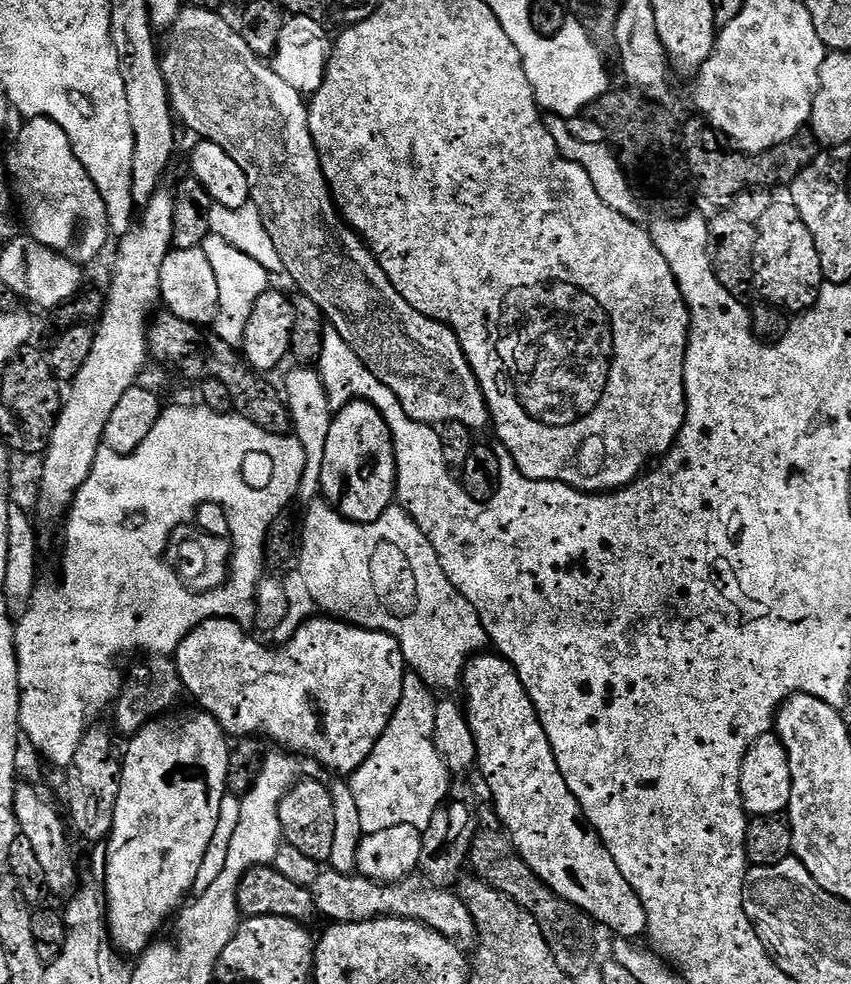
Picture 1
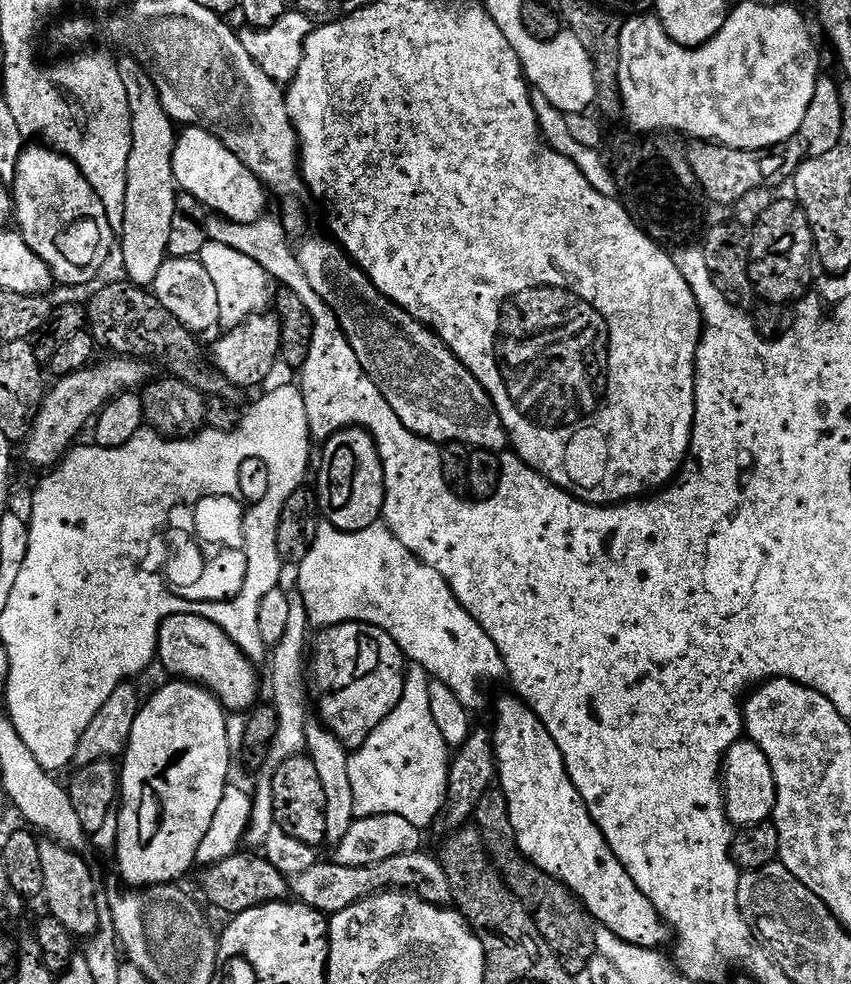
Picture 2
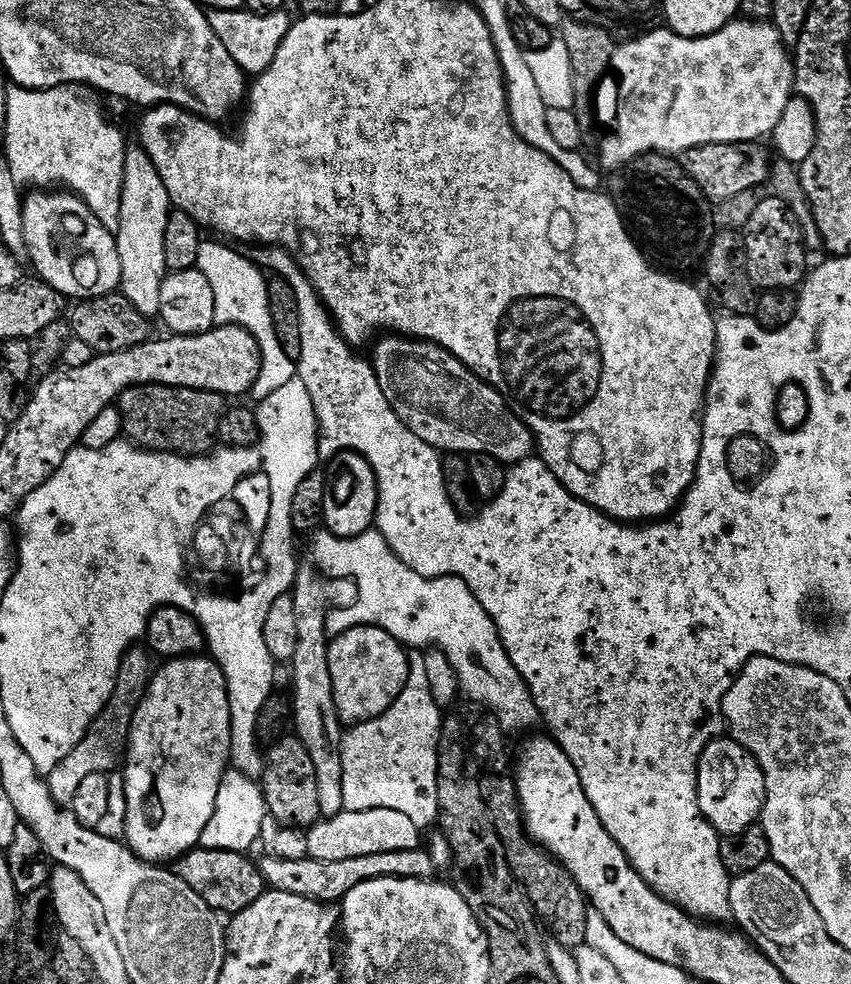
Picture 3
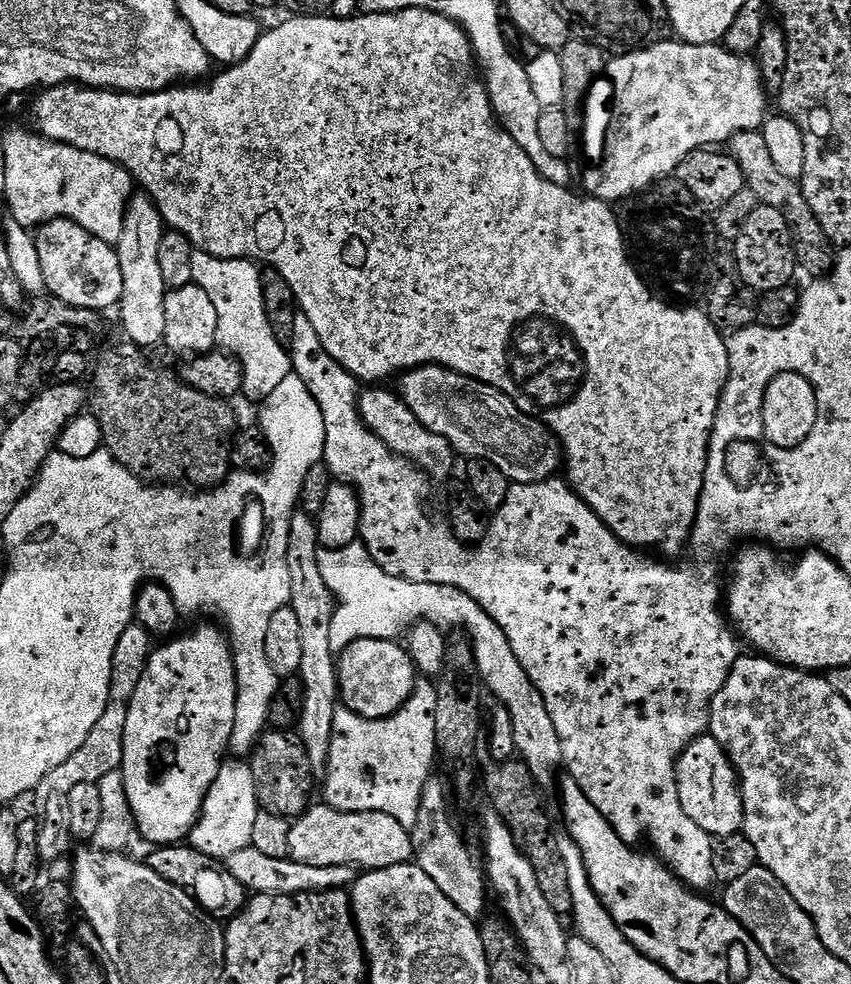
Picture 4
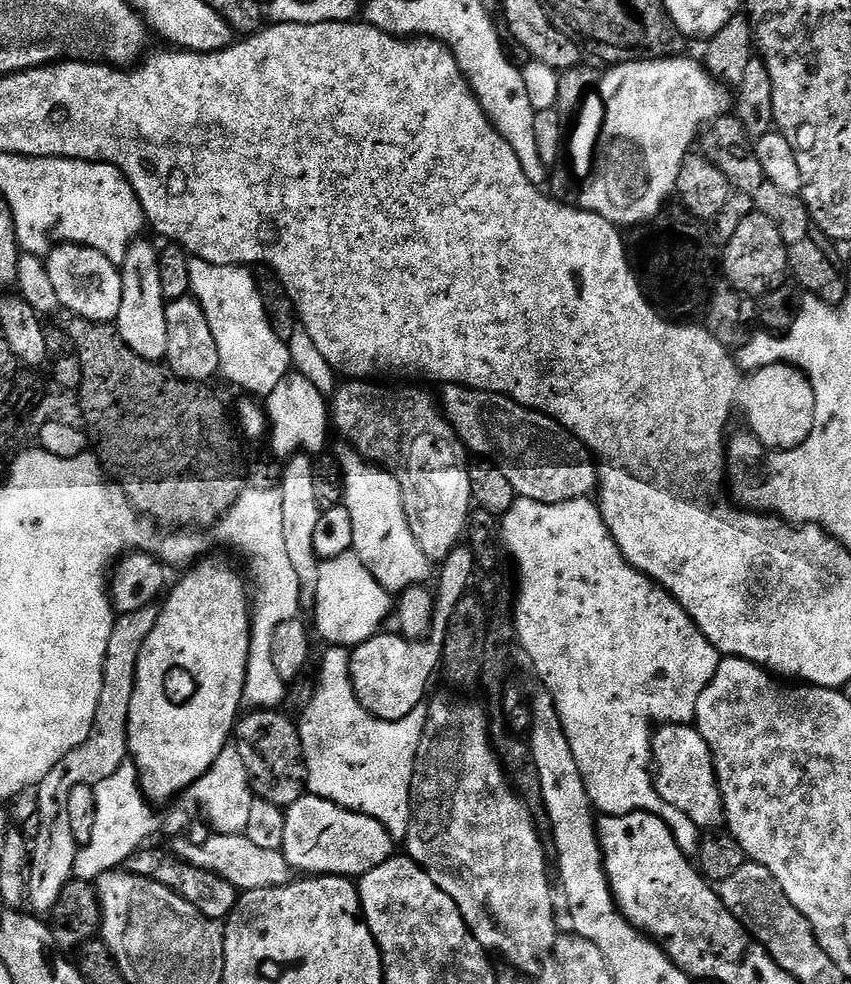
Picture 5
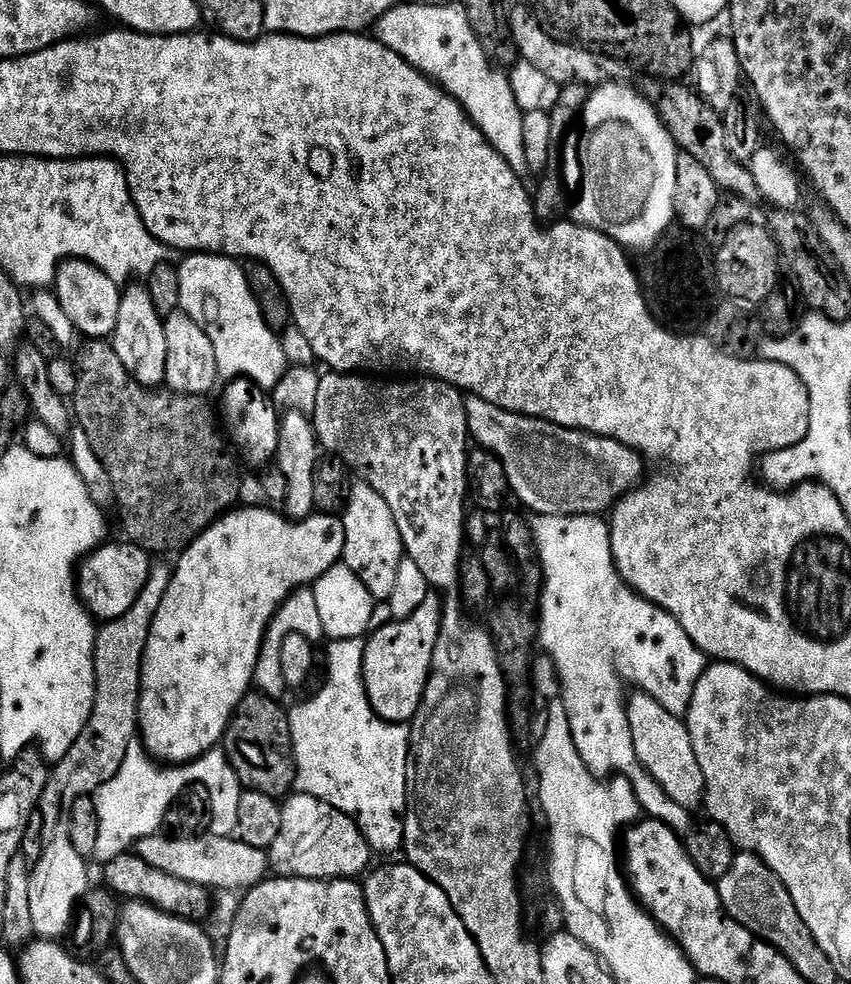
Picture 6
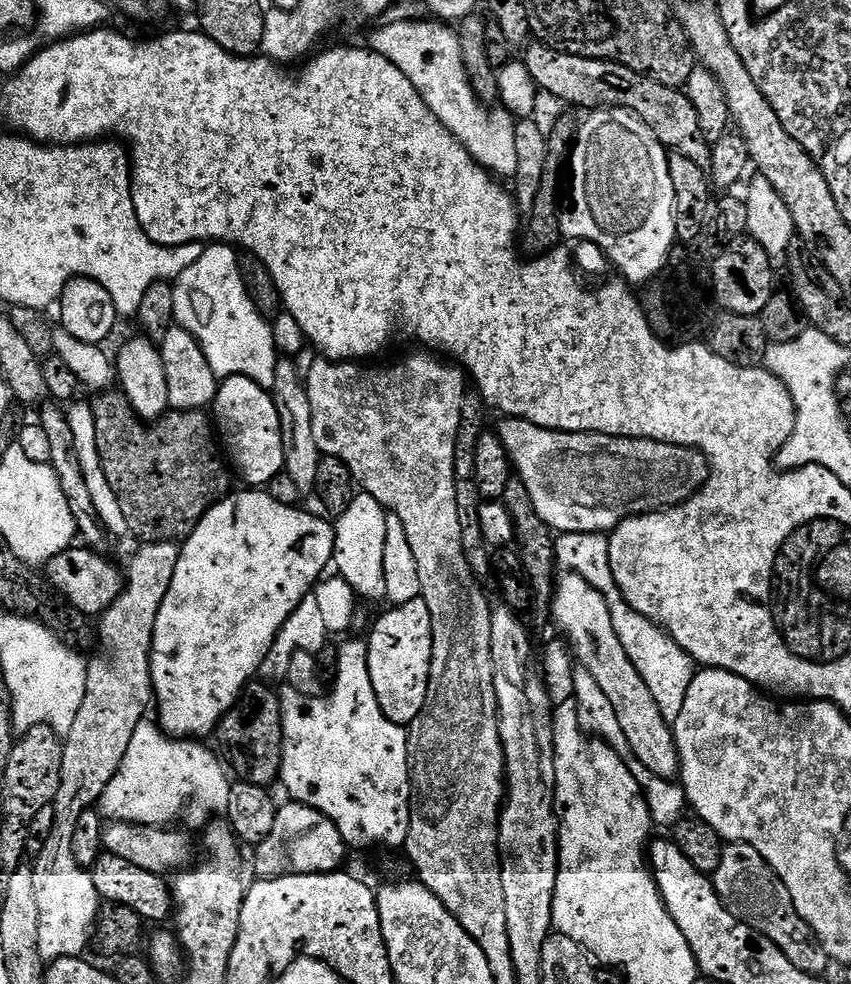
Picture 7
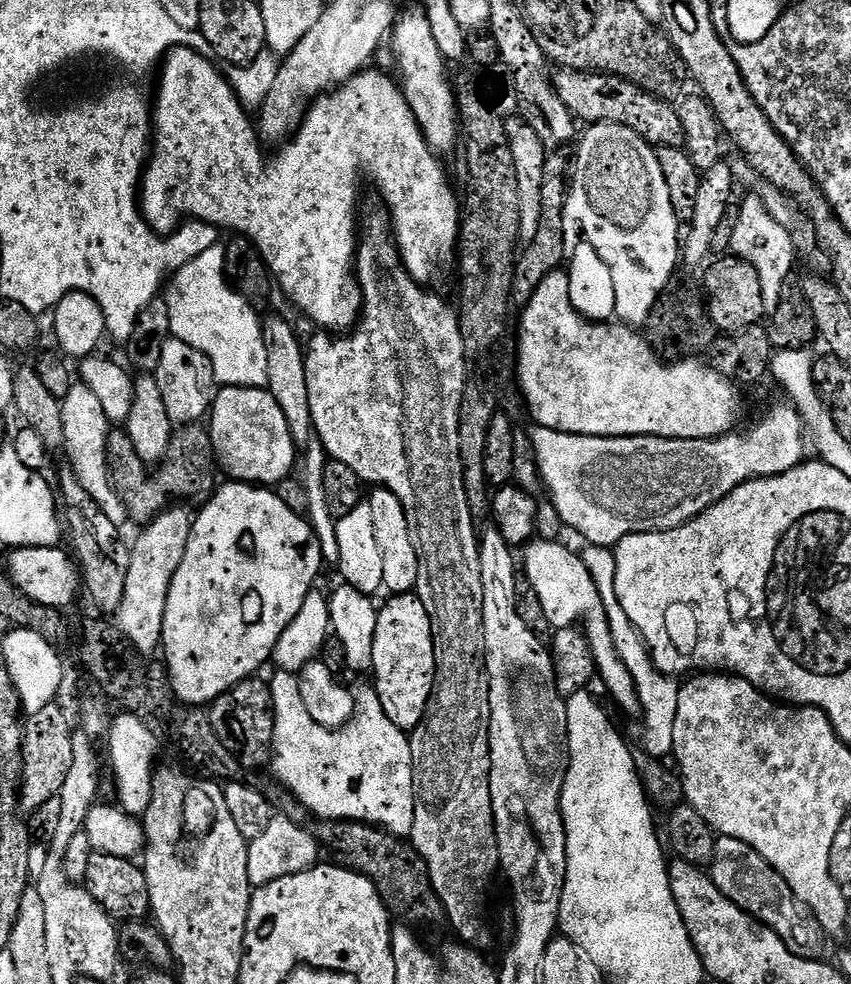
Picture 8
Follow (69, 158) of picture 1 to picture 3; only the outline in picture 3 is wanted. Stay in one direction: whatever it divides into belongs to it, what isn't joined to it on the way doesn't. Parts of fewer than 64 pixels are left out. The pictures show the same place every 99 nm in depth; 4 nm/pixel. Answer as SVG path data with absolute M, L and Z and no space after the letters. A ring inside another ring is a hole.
M36 190L24 203L22 221L25 227L25 244L28 247L27 259L36 267L43 283L58 290L65 298L73 301L96 300L100 296L112 296L120 287L122 262L118 258L118 246L113 232L106 230L102 222L87 208L79 196L67 190Z

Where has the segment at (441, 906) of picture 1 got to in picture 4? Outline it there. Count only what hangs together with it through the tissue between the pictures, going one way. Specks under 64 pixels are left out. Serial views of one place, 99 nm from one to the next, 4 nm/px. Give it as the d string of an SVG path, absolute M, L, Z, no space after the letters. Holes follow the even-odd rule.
M250 846L230 854L226 858L226 867L242 882L244 888L261 896L301 896L307 892L335 892L347 889L358 879L357 869L346 866L310 866L291 858L270 858Z

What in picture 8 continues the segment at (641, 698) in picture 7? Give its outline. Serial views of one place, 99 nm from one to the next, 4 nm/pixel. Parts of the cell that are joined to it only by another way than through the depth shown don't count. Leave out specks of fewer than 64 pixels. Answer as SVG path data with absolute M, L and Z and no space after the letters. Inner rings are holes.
M533 539L523 549L522 572L528 575L531 595L542 602L542 610L546 610L546 618L553 629L571 628L584 616L582 631L588 640L589 650L598 673L598 680L604 683L612 700L624 712L641 711L640 695L636 689L636 680L628 673L628 664L612 637L610 614L604 609L604 596L592 577L593 569L585 564L579 551L571 552L563 542L555 540Z

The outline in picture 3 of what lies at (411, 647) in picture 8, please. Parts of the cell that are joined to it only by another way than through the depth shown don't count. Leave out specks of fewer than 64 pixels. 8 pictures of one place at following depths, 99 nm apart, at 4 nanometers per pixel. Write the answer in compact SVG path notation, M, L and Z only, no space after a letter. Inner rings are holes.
M373 624L346 630L329 643L330 678L334 682L334 702L341 725L363 724L365 720L376 720L390 710L408 681L410 661L407 654L405 645Z

